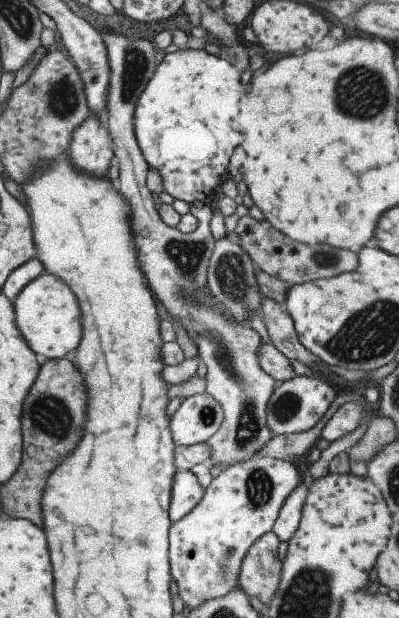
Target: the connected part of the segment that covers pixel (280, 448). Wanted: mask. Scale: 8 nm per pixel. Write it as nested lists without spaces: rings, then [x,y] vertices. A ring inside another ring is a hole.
[[[319,425],[299,434],[277,434],[271,440],[269,448],[263,447],[256,455],[270,454],[279,460],[301,459],[307,455],[309,449],[315,447],[320,439],[320,434],[321,427]]]

